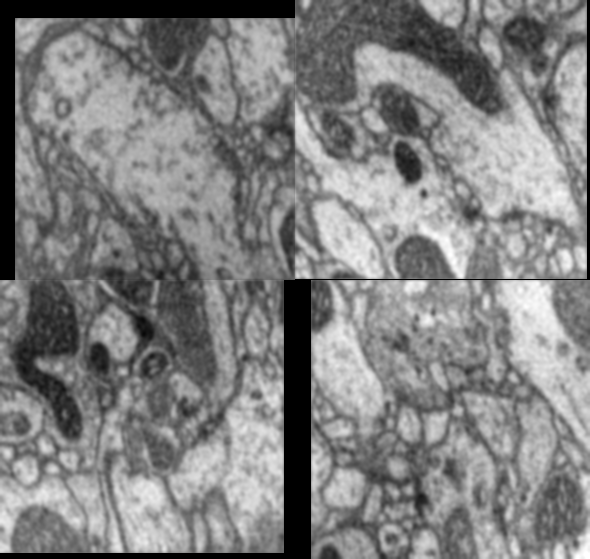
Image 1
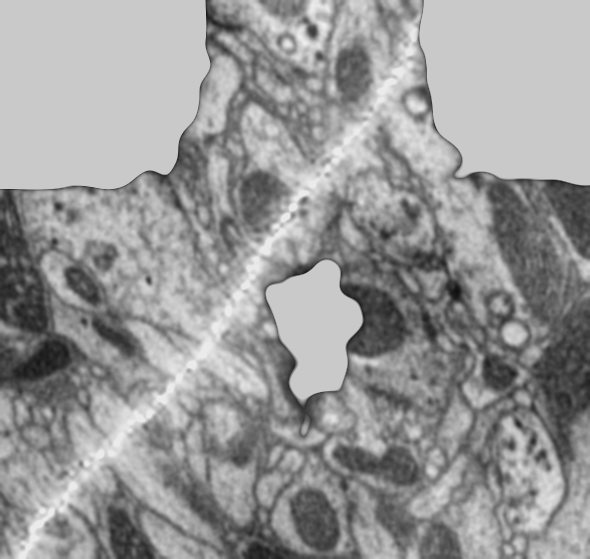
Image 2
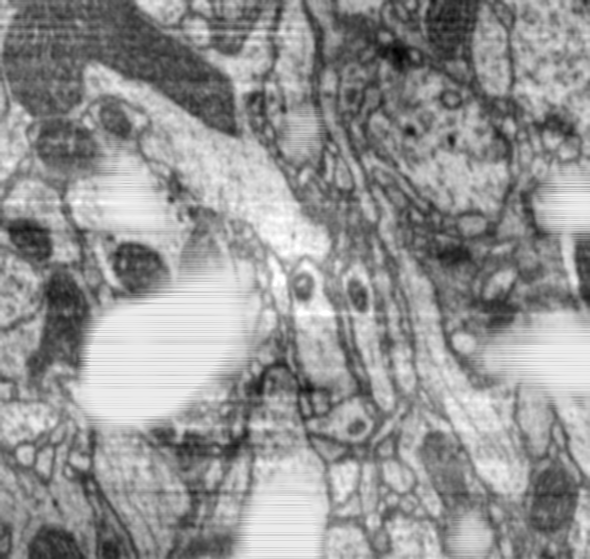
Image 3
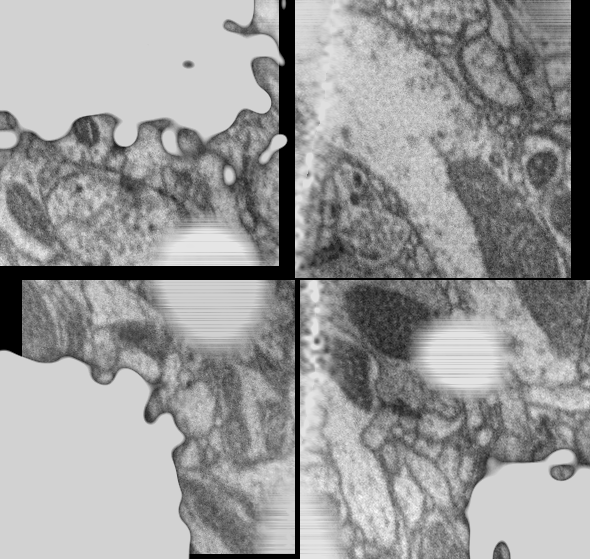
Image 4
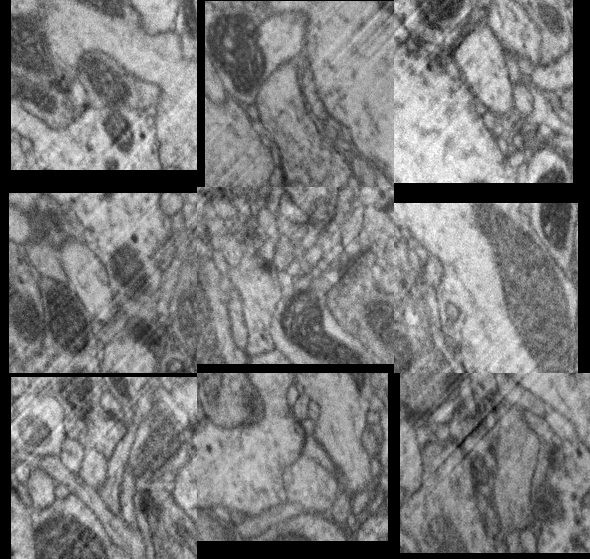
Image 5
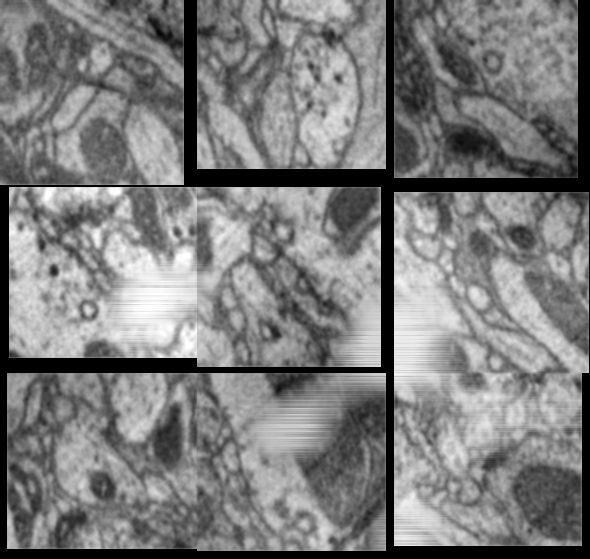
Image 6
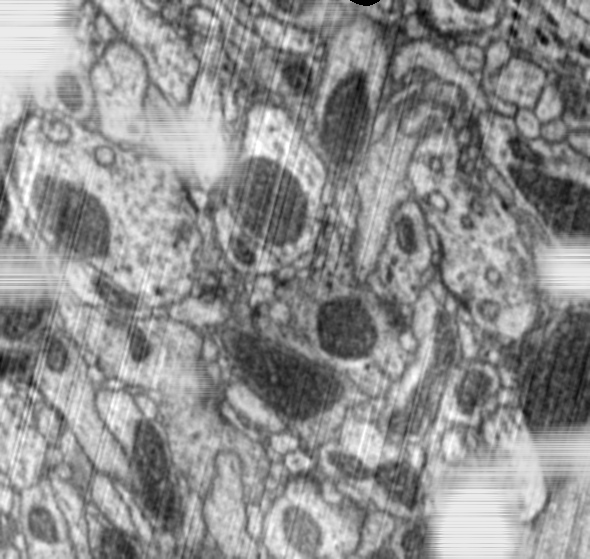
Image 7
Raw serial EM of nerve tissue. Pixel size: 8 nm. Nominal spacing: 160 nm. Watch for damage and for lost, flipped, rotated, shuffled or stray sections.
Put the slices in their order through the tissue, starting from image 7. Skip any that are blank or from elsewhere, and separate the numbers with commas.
7, 2, 6, 4, 5, 1, 3

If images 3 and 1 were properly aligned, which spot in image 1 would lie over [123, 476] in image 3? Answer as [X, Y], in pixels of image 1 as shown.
[111, 469]

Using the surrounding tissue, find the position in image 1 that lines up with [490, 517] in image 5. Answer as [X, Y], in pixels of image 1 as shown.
[500, 523]

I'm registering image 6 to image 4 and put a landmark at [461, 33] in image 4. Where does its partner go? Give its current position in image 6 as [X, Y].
[95, 216]

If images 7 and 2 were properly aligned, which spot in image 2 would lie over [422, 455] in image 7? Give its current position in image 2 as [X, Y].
[429, 446]

